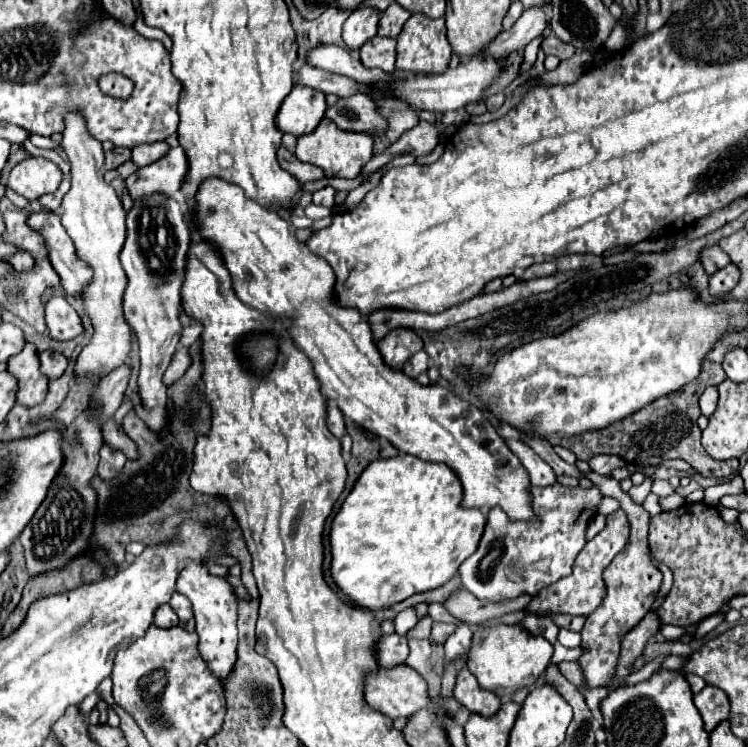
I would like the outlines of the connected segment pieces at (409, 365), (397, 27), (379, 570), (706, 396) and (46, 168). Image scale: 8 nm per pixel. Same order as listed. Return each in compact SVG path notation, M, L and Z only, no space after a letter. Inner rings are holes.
M419 351L419 353L415 353L415 355L405 363L403 373L405 373L407 377L415 379L417 375L425 373L427 369L429 369L429 357L427 357L427 353L425 353L425 351Z
M391 3L381 13L381 19L379 19L379 35L381 37L397 37L409 17L411 17L411 11L403 9L399 3Z
M413 455L369 463L331 525L331 575L335 583L357 605L367 609L391 607L415 593L445 585L457 575L459 565L477 549L487 521L481 509L461 507L461 499L461 481L445 463L427 463Z
M709 387L709 389L701 395L699 405L701 405L701 413L703 413L705 417L709 417L709 415L715 411L715 407L717 407L717 387Z
M27 157L19 165L13 167L7 187L11 187L17 195L33 201L45 193L53 193L61 183L61 169L45 159L45 157Z

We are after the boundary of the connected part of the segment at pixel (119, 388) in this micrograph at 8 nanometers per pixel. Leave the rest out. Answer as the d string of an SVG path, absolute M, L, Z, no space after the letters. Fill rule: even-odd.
M121 365L107 377L107 383L103 383L103 415L115 415L123 401L123 393L127 389L131 377L131 367Z

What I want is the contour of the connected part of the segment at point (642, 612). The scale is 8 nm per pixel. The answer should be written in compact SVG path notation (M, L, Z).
M581 471L593 481L604 496L613 497L621 503L621 509L627 511L629 523L631 523L631 547L627 547L627 555L619 555L619 559L613 559L611 567L603 573L603 581L607 587L607 595L603 603L587 617L585 627L581 629L581 657L577 663L583 669L583 677L587 681L587 687L605 687L615 679L615 665L621 651L623 635L629 633L645 615L653 609L657 601L657 593L663 581L661 571L653 565L649 557L649 543L647 543L647 527L649 527L649 513L631 501L631 497L621 491L619 483L613 477L599 477L597 473Z

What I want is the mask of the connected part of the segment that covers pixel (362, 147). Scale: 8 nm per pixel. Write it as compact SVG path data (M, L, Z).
M323 119L319 127L311 135L303 135L297 141L295 155L299 161L311 163L315 167L321 167L325 177L343 177L343 179L355 179L361 171L361 167L371 159L373 155L373 139L371 135L359 135L359 133L347 133L339 131L331 119Z

